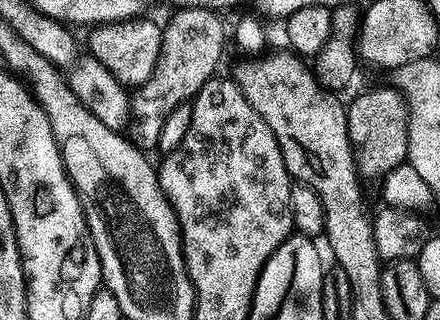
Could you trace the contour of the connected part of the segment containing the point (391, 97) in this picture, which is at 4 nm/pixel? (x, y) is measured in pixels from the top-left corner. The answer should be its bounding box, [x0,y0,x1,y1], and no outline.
[346,87,408,181]

